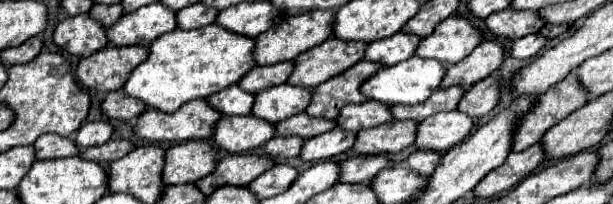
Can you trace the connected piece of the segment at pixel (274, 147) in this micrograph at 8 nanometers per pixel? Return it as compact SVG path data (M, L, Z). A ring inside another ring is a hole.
M272 137L268 143L264 143L264 153L270 159L288 159L288 157L296 157L300 153L304 139L302 137Z

